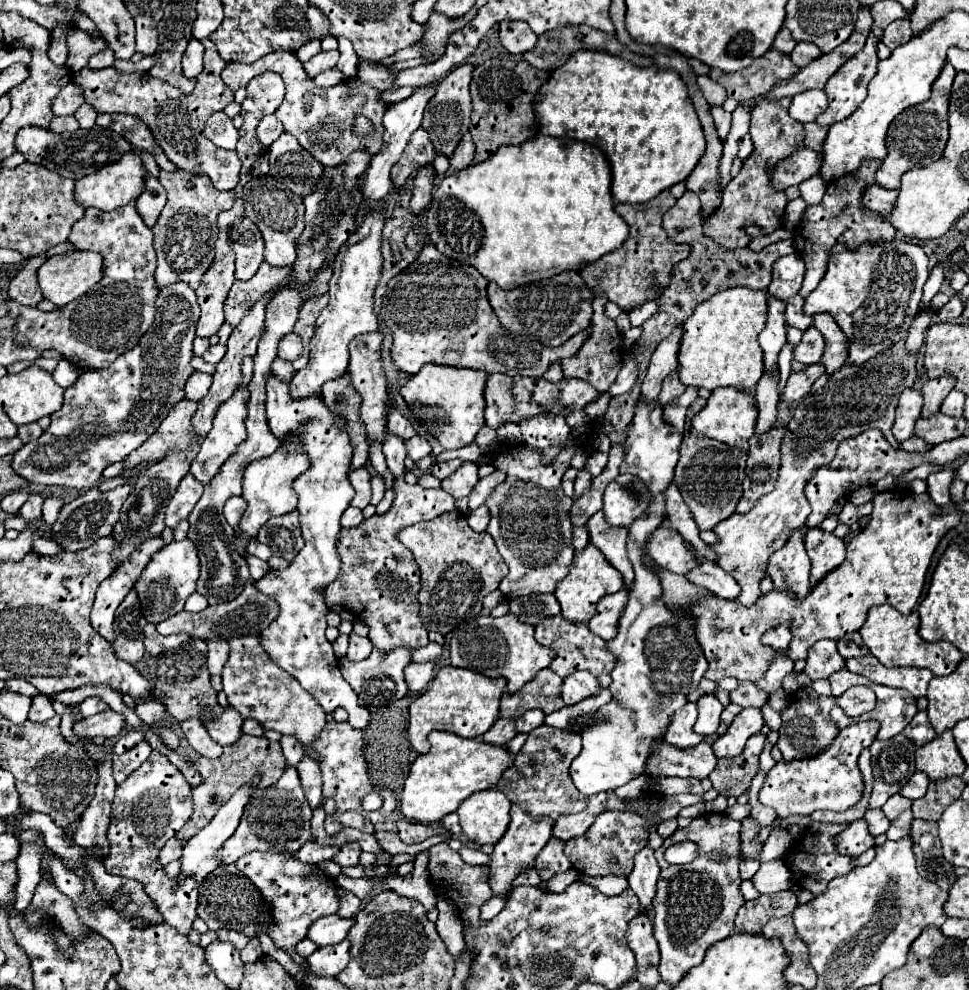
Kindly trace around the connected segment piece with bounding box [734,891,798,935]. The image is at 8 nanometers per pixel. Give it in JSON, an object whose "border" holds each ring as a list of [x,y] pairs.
{"border":[[[792,891],[760,895],[758,899],[746,901],[738,909],[738,915],[734,921],[734,931],[736,933],[760,935],[764,925],[770,919],[790,915],[796,905],[798,905],[798,901],[796,901],[796,895]]]}

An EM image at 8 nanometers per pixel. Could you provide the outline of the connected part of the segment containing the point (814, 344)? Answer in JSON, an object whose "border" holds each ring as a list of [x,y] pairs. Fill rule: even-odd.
{"border":[[[808,327],[804,331],[802,341],[794,349],[794,361],[800,361],[804,365],[812,365],[812,363],[820,361],[822,353],[824,353],[824,337],[814,327]]]}

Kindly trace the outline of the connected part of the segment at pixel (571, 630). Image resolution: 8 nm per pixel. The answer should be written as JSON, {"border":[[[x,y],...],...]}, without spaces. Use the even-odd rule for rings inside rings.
{"border":[[[562,615],[546,617],[542,623],[536,625],[536,641],[556,651],[556,659],[550,663],[550,669],[556,671],[562,679],[566,679],[576,669],[590,671],[596,677],[602,673],[610,673],[614,669],[614,655],[608,651],[606,641],[596,637],[586,623],[568,623]]]}

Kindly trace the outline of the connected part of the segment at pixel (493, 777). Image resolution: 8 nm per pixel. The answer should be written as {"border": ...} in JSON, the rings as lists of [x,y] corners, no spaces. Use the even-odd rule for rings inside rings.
{"border":[[[432,731],[428,741],[430,751],[416,757],[402,789],[400,811],[410,821],[426,825],[442,821],[444,815],[456,811],[458,805],[472,793],[494,787],[512,763],[506,747],[488,745],[478,739],[464,739],[448,731]]]}

